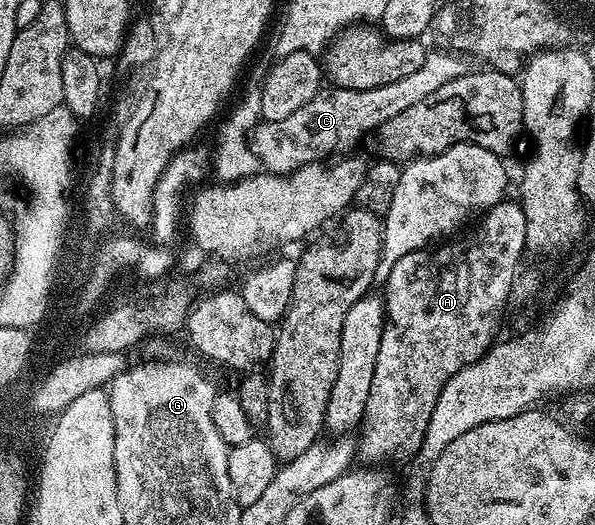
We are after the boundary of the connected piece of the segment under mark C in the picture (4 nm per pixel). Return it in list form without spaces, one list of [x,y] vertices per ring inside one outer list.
[[[420,67],[415,73],[402,77],[399,81],[389,82],[388,85],[377,86],[376,89],[358,91],[335,88],[327,96],[327,93],[320,93],[302,109],[286,117],[286,135],[294,139],[294,135],[298,135],[298,123],[302,123],[302,131],[306,131],[306,151],[310,151],[310,147],[318,147],[318,151],[310,151],[310,155],[302,159],[302,164],[306,167],[312,163],[323,162],[330,157],[328,155],[332,152],[334,152],[332,154],[340,155],[354,148],[352,146],[361,140],[358,135],[360,127],[366,134],[375,130],[376,117],[381,123],[390,120],[392,116],[402,113],[404,109],[408,109],[417,101],[422,101],[429,93],[440,89],[438,77],[440,75],[436,73],[434,67]]]

